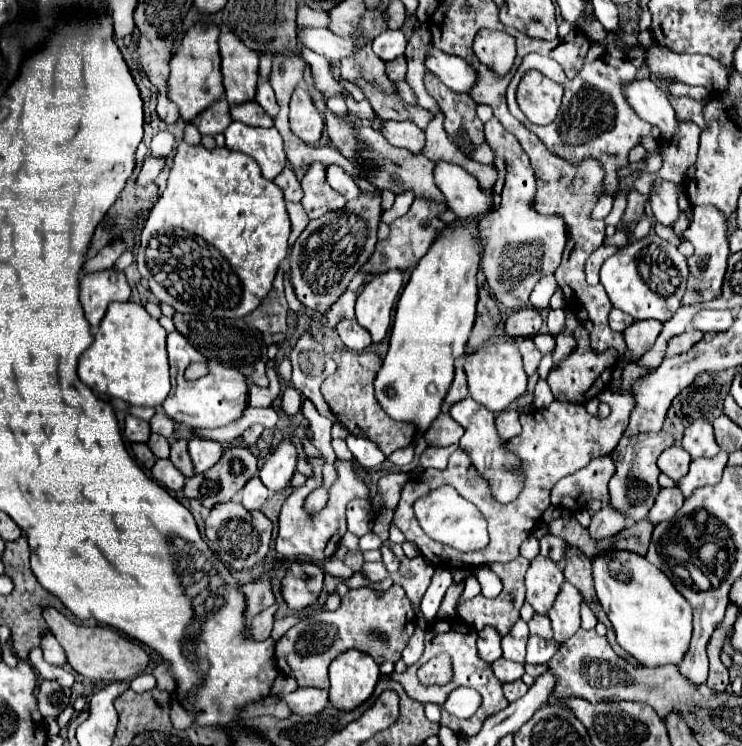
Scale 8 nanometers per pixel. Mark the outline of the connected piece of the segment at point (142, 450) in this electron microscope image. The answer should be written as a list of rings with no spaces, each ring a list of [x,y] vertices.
[[[131,444],[131,450],[133,450],[133,454],[135,454],[135,458],[143,464],[143,468],[151,468],[153,464],[155,464],[155,456],[153,456],[153,452],[147,448],[147,444]]]

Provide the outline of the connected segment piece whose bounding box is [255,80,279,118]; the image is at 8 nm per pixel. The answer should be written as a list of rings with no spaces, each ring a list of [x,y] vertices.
[[[259,80],[259,86],[257,86],[257,96],[255,100],[265,108],[265,112],[275,118],[277,112],[279,112],[279,106],[277,106],[277,100],[275,100],[275,94],[273,94],[273,88],[265,82],[265,80]]]

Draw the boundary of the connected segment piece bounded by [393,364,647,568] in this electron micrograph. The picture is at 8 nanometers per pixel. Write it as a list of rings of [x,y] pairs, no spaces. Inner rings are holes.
[[[627,364],[627,368],[623,368],[623,394],[614,394],[605,389],[597,395],[600,402],[608,403],[613,407],[607,418],[589,416],[585,412],[583,404],[567,404],[567,402],[557,402],[557,400],[549,408],[535,410],[531,414],[521,412],[519,422],[521,422],[523,430],[521,430],[519,436],[515,436],[507,442],[507,450],[515,452],[515,456],[519,456],[519,460],[523,460],[523,472],[527,472],[527,480],[523,480],[523,492],[511,504],[499,504],[491,496],[491,488],[487,488],[487,480],[483,480],[483,476],[479,476],[479,472],[475,472],[475,468],[471,468],[471,458],[467,456],[467,452],[463,452],[463,448],[457,448],[451,454],[449,466],[445,470],[427,468],[403,486],[399,506],[393,514],[393,524],[397,528],[401,528],[405,538],[409,542],[413,542],[419,548],[419,552],[423,554],[423,558],[435,568],[447,568],[447,566],[473,568],[473,566],[489,564],[489,562],[505,564],[505,562],[515,560],[519,556],[521,542],[525,538],[529,538],[529,534],[539,524],[541,514],[549,508],[551,488],[563,476],[577,472],[579,468],[587,466],[593,458],[605,456],[607,452],[611,452],[617,446],[617,442],[621,440],[623,430],[627,426],[627,416],[633,408],[633,400],[631,400],[627,388],[631,386],[631,380],[635,382],[639,376],[645,376],[645,374],[647,374],[647,370],[639,368],[637,364]],[[443,484],[451,484],[453,488],[457,488],[457,492],[463,498],[467,498],[469,502],[473,502],[479,508],[479,512],[485,516],[485,520],[489,524],[487,548],[483,548],[479,552],[455,552],[455,548],[447,548],[447,546],[431,540],[423,532],[423,528],[419,526],[411,506],[419,496],[423,496],[423,494],[427,494],[427,492],[431,492],[431,490],[435,490]]]

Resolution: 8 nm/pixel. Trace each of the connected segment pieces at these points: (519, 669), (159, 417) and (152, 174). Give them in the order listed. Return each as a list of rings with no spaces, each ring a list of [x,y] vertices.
[[[499,658],[491,664],[495,676],[501,680],[501,682],[513,682],[513,680],[519,680],[523,674],[525,674],[525,668],[523,664],[517,664],[517,662],[507,662],[505,658]]]
[[[157,410],[157,414],[149,420],[151,424],[151,430],[165,436],[165,438],[171,438],[171,432],[173,432],[173,422],[167,418],[167,414],[163,410]]]
[[[147,156],[145,158],[145,164],[141,168],[141,174],[139,174],[139,184],[145,186],[149,184],[151,180],[155,180],[159,176],[159,172],[165,168],[165,162],[161,162],[159,158],[153,158],[153,156]]]

